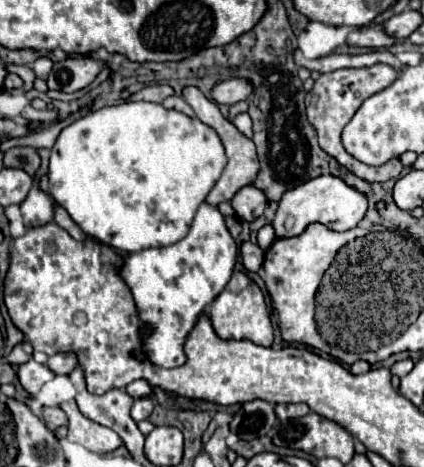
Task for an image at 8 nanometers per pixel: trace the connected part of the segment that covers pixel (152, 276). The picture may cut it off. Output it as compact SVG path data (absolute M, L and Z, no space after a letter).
M201 203L189 233L181 241L169 247L153 247L125 255L117 273L131 289L139 321L143 323L141 347L135 359L145 359L153 365L175 363L175 367L181 367L185 363L183 343L187 335L205 307L229 283L237 257L239 245L227 231L225 217L217 207L209 207L209 203Z

